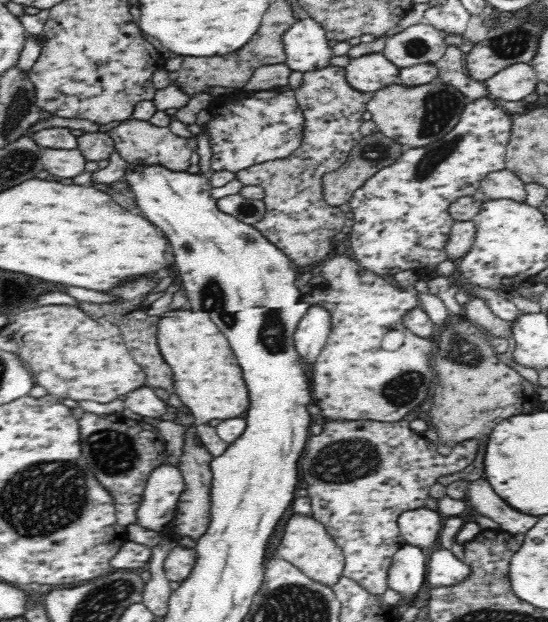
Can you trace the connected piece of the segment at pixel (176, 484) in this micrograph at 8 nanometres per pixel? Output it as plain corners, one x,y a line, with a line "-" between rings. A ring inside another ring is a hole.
168,460
155,466
147,478
136,523
162,532
174,519
184,490
185,480
178,466

